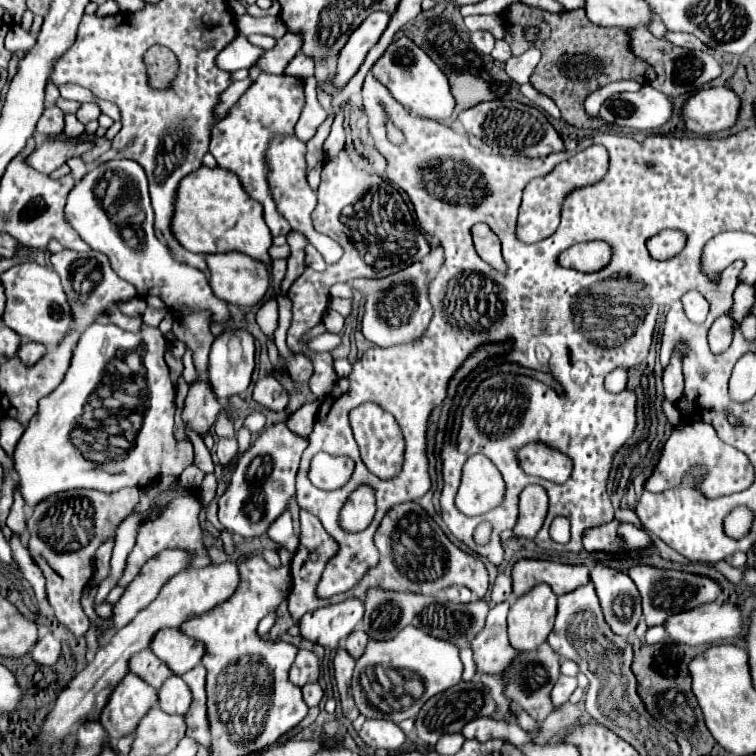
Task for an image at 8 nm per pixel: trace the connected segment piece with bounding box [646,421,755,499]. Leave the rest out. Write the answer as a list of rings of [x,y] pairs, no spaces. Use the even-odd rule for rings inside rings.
[[[684,421],[668,437],[662,457],[652,477],[646,481],[646,489],[659,493],[670,489],[672,485],[680,485],[682,479],[692,473],[692,467],[704,467],[704,479],[698,479],[698,485],[694,487],[708,499],[743,491],[755,478],[754,468],[744,453],[722,443],[714,429],[706,429],[704,421]]]

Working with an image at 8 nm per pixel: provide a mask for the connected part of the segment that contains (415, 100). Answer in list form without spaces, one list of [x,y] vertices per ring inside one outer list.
[[[400,37],[390,43],[384,55],[374,63],[372,75],[392,93],[392,97],[405,106],[411,115],[418,113],[422,117],[430,117],[436,121],[448,119],[454,111],[454,97],[450,93],[450,85],[444,73],[430,61],[430,57],[408,37]]]

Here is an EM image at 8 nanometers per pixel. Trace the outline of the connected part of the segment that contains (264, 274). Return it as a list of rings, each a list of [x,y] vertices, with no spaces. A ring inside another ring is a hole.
[[[226,251],[226,253],[208,253],[204,255],[208,265],[208,283],[216,297],[220,297],[226,303],[242,305],[242,307],[254,307],[260,303],[270,287],[270,273],[268,267],[262,261],[256,261],[248,255],[242,255],[238,251]]]

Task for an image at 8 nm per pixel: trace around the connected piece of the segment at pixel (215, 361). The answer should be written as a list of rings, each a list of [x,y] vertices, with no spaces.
[[[226,329],[210,351],[208,383],[216,399],[228,399],[248,389],[254,369],[254,339],[246,331]]]

